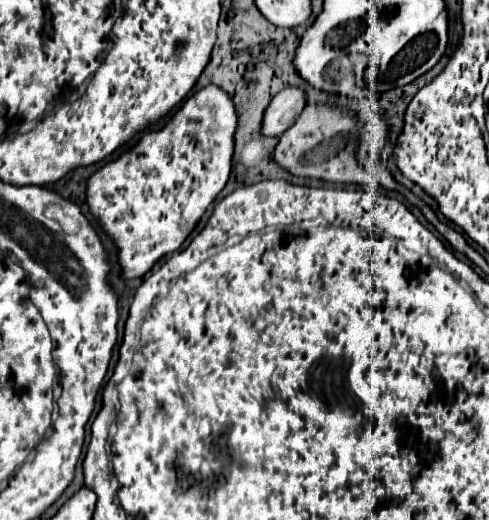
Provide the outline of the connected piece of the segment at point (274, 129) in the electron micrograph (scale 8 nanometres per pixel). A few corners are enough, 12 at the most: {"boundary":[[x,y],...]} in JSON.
{"boundary":[[285,87],[267,107],[263,135],[283,135],[307,95]]}

